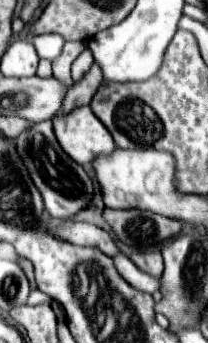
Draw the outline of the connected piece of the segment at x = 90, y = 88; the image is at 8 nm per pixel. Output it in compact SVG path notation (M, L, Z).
M94 63L94 67L84 75L84 79L78 81L78 83L74 83L74 87L66 93L64 103L62 103L62 109L60 109L60 115L66 115L66 113L74 111L76 107L90 105L90 101L96 95L100 83L102 83L102 71Z

